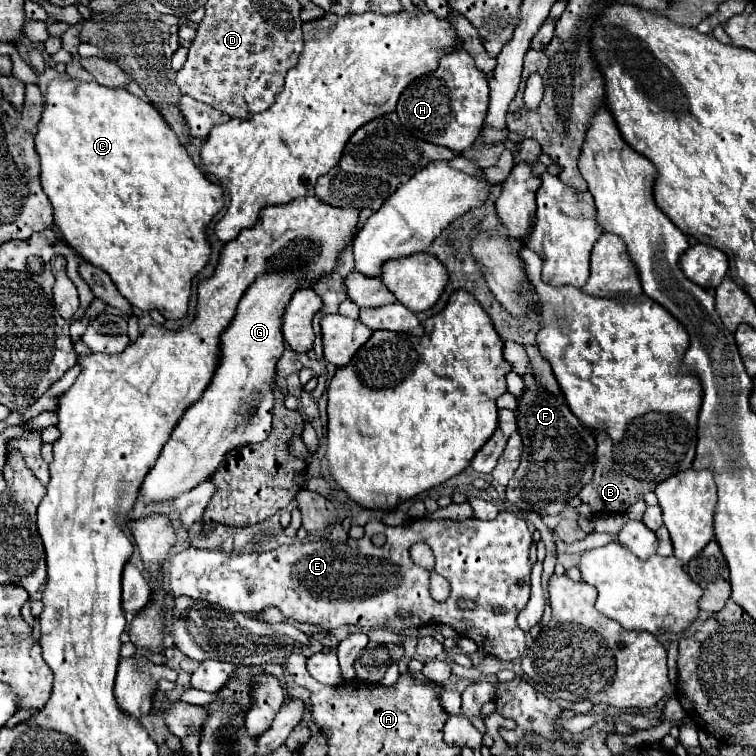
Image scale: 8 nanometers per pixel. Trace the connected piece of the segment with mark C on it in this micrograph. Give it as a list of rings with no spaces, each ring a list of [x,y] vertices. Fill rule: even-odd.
[[[54,79],[46,87],[46,103],[42,107],[42,119],[38,123],[38,131],[32,133],[34,143],[36,143],[36,153],[40,157],[40,183],[44,193],[48,195],[52,209],[54,209],[54,227],[62,233],[62,239],[88,263],[94,267],[104,269],[118,291],[138,309],[150,311],[158,309],[162,311],[164,317],[168,319],[180,319],[188,311],[188,299],[190,299],[190,289],[192,289],[192,277],[208,263],[210,257],[210,245],[206,241],[206,227],[212,221],[212,217],[224,207],[224,197],[222,197],[222,187],[210,183],[202,171],[192,163],[188,157],[186,149],[180,145],[176,133],[166,125],[162,115],[144,99],[128,93],[126,89],[110,89],[110,87],[100,87],[98,83],[92,81],[80,81],[80,79]]]

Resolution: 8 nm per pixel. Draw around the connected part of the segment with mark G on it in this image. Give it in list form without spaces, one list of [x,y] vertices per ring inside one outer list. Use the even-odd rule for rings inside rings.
[[[270,273],[260,275],[244,293],[244,297],[238,303],[238,311],[230,327],[224,331],[220,339],[220,363],[218,369],[206,387],[200,401],[196,401],[192,407],[184,411],[180,421],[176,423],[170,441],[164,445],[156,465],[148,471],[144,483],[142,483],[142,499],[146,503],[160,503],[160,501],[172,501],[178,499],[184,491],[196,487],[198,483],[206,481],[222,463],[224,455],[240,445],[248,443],[260,443],[270,435],[272,427],[272,381],[276,375],[276,361],[280,359],[284,351],[284,339],[280,331],[280,317],[284,313],[284,307],[288,305],[292,293],[300,287],[300,279],[292,273]]]

